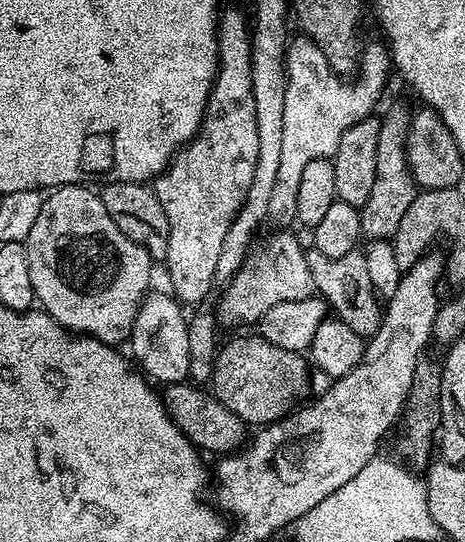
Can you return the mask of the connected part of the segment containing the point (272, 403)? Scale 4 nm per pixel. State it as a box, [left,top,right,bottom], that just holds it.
[210,336,309,426]

